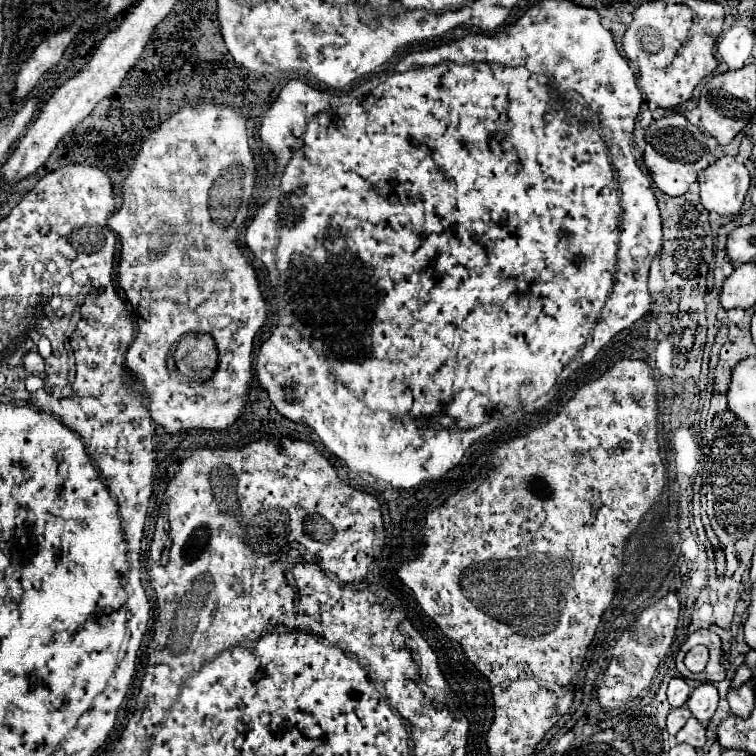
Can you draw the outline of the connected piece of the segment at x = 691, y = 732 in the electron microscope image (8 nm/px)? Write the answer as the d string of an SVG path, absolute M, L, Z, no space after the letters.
M689 718L687 724L677 732L677 744L691 744L693 748L705 746L705 726L697 718Z

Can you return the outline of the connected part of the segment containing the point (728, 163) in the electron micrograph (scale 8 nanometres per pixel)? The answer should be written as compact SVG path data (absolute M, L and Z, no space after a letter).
M723 156L699 174L701 202L721 216L739 214L749 190L749 170L733 156Z

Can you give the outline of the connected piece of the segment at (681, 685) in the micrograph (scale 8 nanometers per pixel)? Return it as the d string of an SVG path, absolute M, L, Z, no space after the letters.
M671 678L669 688L667 688L667 700L673 708L683 706L687 702L689 694L691 694L691 688L683 678Z

